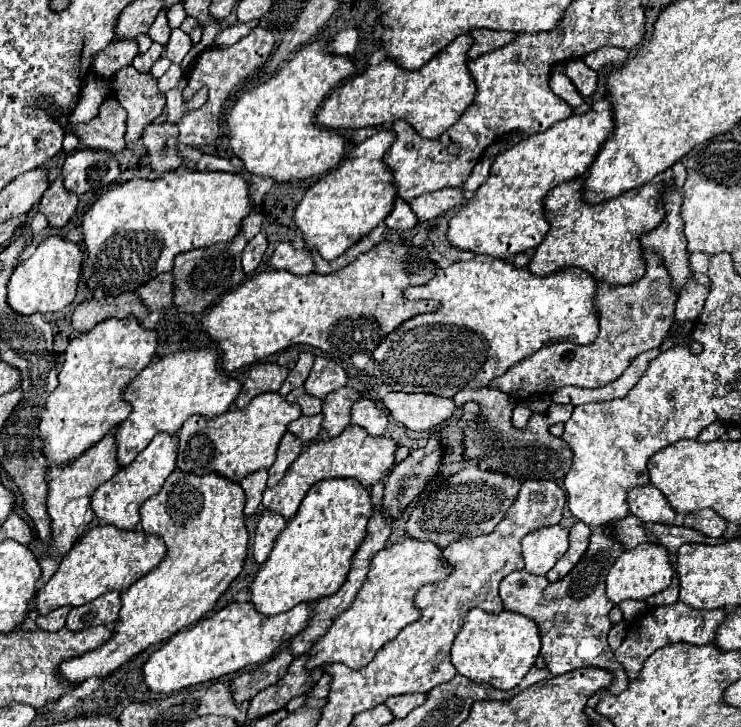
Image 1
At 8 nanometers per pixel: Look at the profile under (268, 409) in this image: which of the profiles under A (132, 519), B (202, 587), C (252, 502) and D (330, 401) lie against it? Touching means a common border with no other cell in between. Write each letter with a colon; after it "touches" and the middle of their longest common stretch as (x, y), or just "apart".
A: touches (177, 451)
B: touches (208, 473)
C: touches (251, 472)
D: apart

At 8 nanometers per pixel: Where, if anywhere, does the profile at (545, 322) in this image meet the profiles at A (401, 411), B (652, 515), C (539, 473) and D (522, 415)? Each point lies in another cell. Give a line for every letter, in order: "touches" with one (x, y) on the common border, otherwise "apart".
A: touches (423, 392)
B: apart
C: touches (473, 388)
D: apart

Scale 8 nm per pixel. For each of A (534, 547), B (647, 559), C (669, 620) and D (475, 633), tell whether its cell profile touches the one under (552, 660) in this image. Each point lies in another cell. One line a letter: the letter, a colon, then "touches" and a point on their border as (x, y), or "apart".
A: touches (533, 573)
B: touches (605, 579)
C: touches (621, 665)
D: touches (534, 622)

